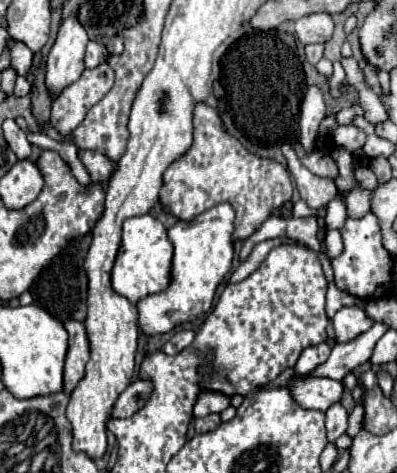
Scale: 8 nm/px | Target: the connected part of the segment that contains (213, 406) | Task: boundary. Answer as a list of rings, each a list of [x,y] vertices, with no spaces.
[[[200,391],[196,405],[194,405],[194,417],[206,417],[210,413],[222,413],[230,405],[230,397],[216,391]]]

